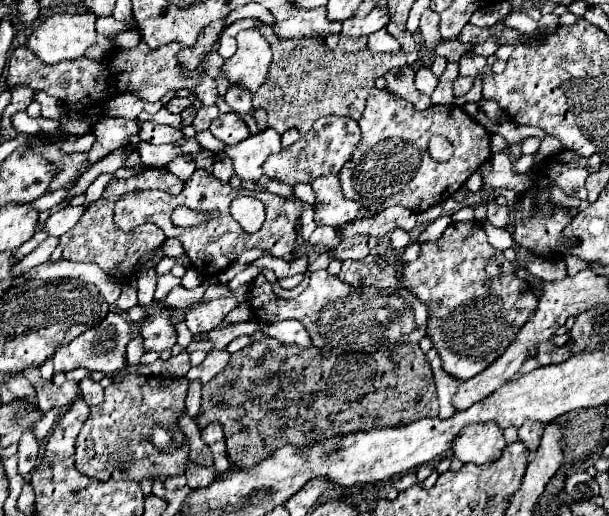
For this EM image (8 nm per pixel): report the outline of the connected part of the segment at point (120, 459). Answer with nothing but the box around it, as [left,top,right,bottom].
[76,375,188,481]

